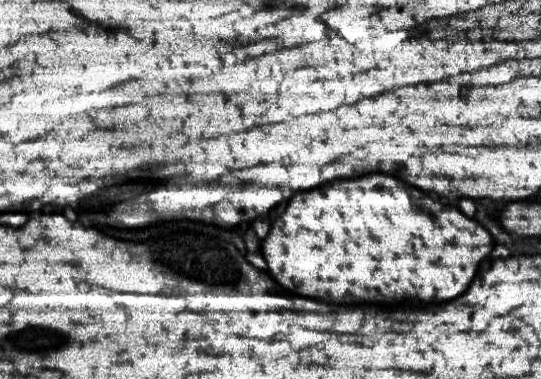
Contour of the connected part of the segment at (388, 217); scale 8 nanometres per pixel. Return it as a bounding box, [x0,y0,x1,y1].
[261,173,493,304]

